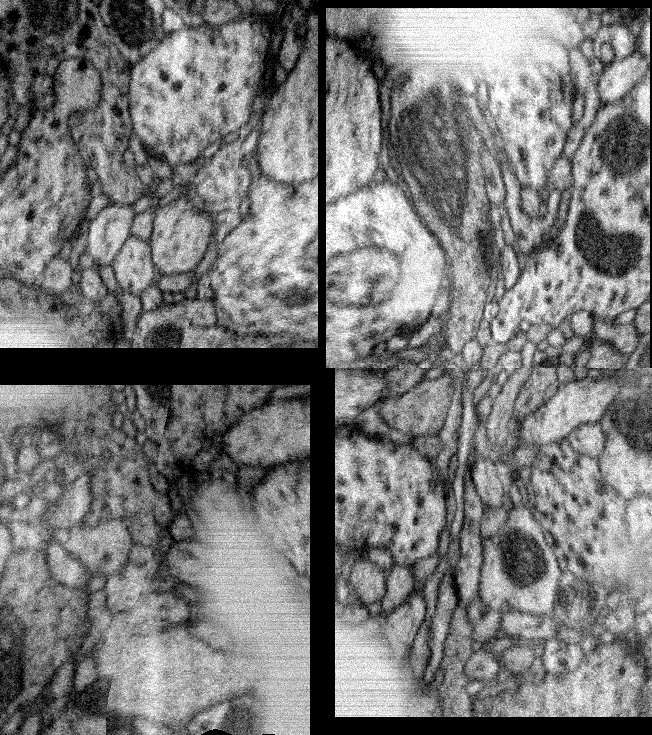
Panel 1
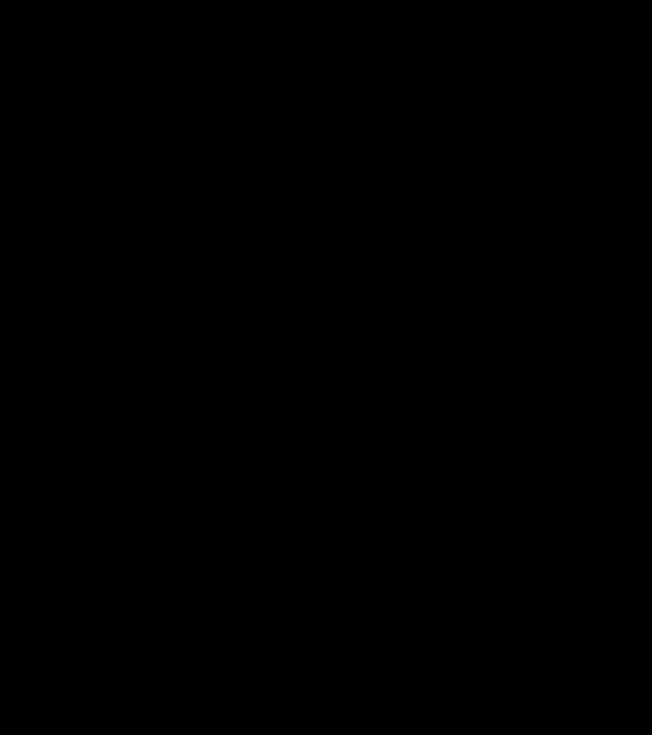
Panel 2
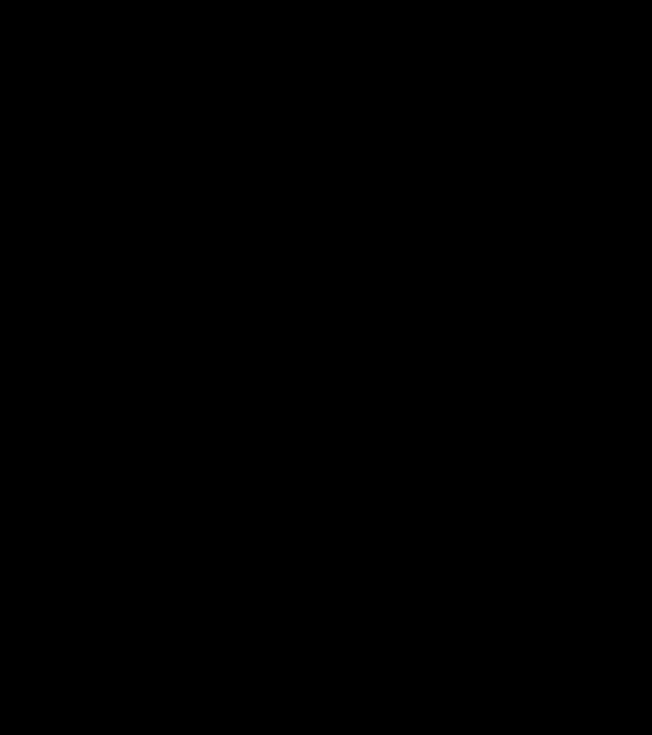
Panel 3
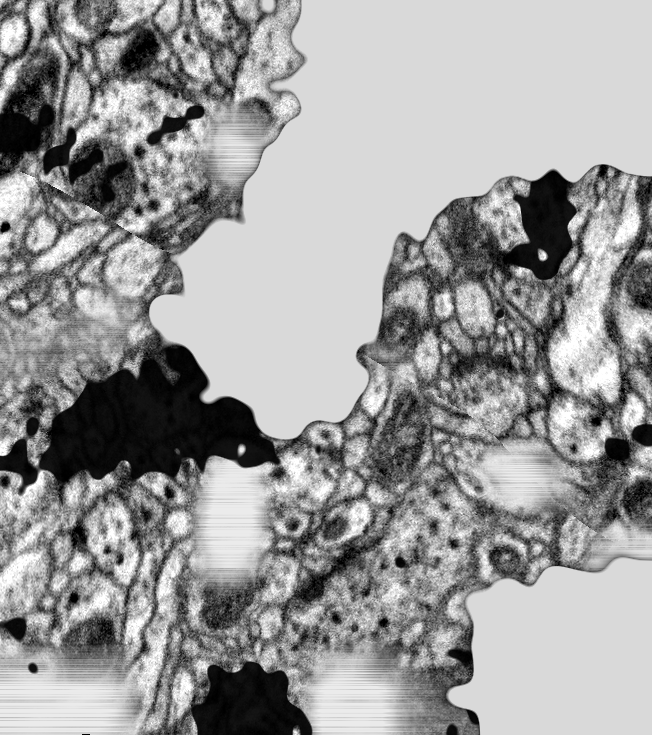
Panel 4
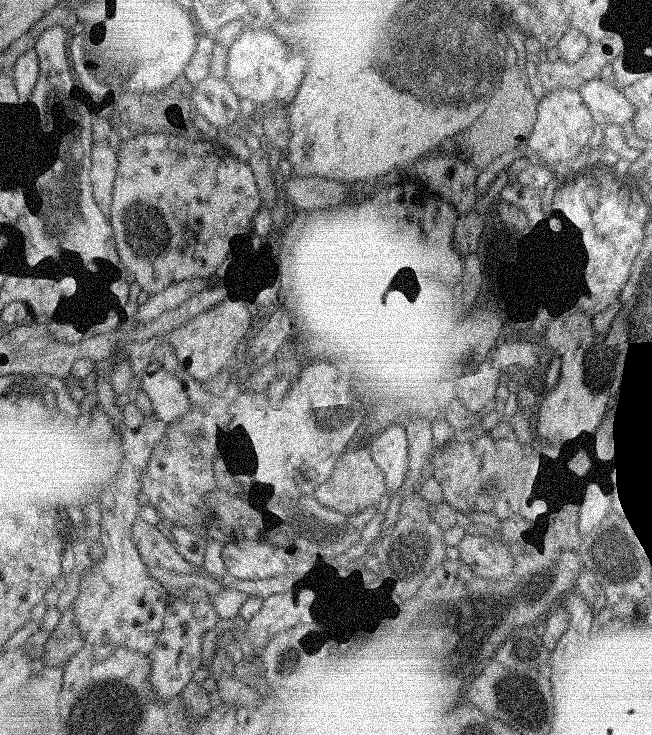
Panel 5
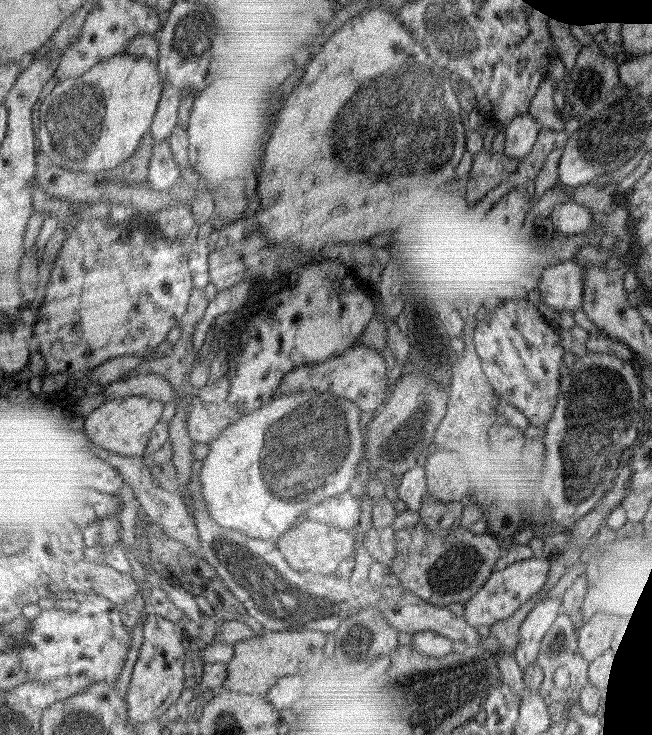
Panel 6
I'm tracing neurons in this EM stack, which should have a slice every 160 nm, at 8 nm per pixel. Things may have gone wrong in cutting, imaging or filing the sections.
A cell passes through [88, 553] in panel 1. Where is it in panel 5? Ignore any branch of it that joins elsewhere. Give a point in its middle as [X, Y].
[9, 671]

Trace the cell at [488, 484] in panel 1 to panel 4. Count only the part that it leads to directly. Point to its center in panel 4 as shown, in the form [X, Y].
[375, 386]

